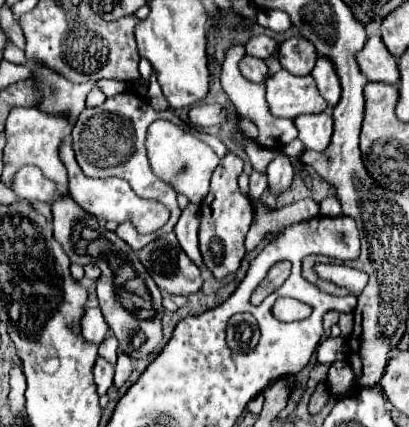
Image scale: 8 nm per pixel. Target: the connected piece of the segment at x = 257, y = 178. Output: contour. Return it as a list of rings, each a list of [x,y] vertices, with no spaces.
[[[252,171],[250,173],[250,197],[252,199],[260,199],[264,189],[266,189],[266,175],[264,173],[258,173],[258,171]]]

